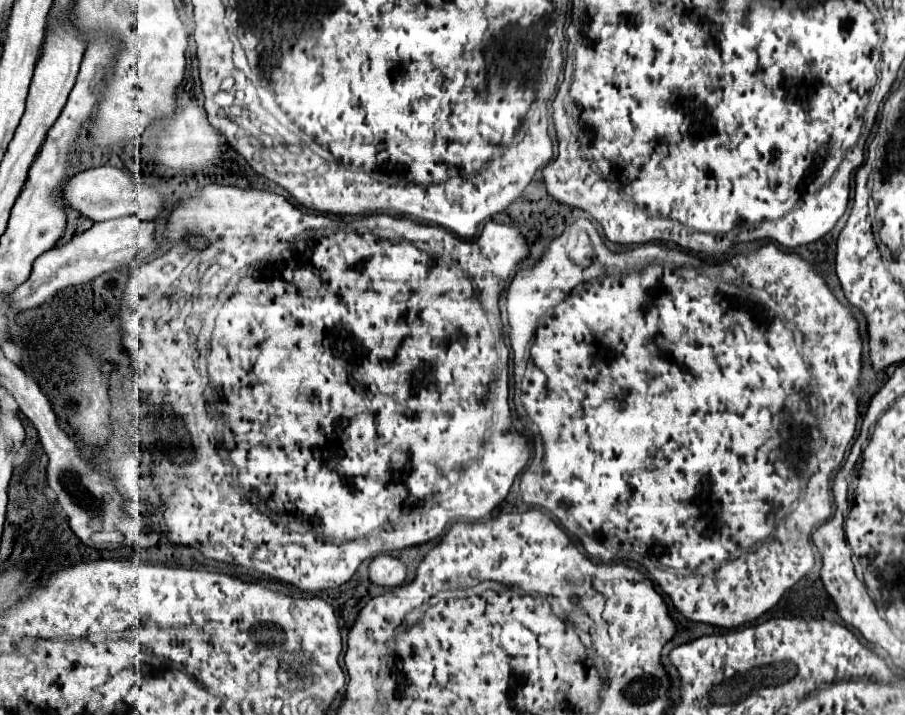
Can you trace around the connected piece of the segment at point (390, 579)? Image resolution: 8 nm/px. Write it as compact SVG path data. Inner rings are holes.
M377 555L369 565L369 581L381 587L397 587L405 581L405 565L391 555Z

